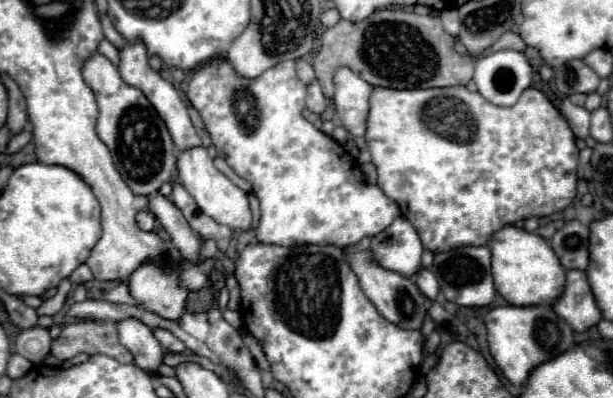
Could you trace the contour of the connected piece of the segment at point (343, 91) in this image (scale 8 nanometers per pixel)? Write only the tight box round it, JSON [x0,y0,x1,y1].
[332,66,372,138]

